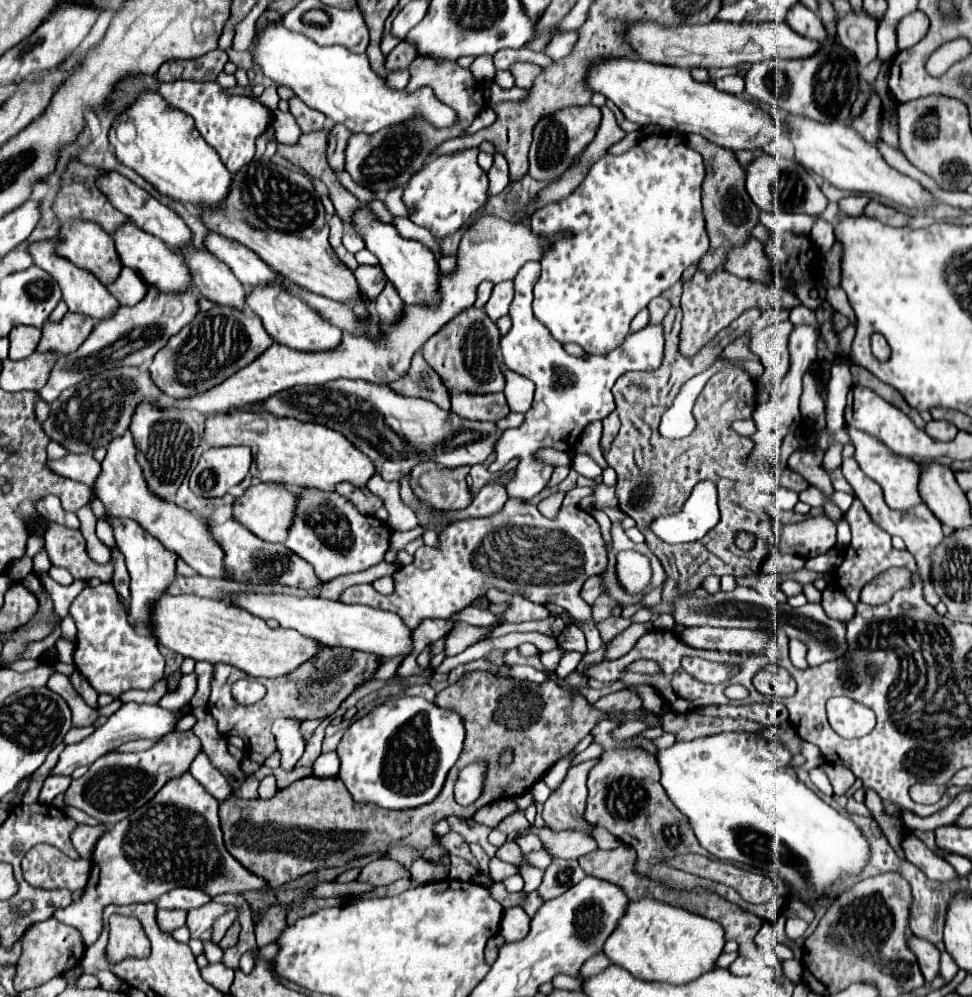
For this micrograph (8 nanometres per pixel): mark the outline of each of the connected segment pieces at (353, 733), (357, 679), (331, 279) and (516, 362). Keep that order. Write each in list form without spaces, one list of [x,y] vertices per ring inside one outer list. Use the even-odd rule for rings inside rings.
[[[401,697],[391,699],[377,709],[373,709],[369,715],[359,717],[343,735],[337,755],[341,761],[339,779],[345,783],[347,791],[355,801],[375,803],[391,811],[403,811],[403,809],[417,809],[419,805],[427,805],[435,801],[435,797],[441,793],[445,775],[459,759],[459,753],[463,751],[465,741],[465,727],[459,713],[441,709],[423,697]]]
[[[321,647],[319,653],[311,659],[305,661],[299,669],[295,669],[295,673],[283,675],[283,677],[275,677],[275,679],[261,679],[261,683],[267,687],[267,695],[255,703],[255,705],[239,705],[235,703],[235,699],[231,697],[231,685],[235,681],[241,679],[241,671],[235,669],[233,665],[213,665],[213,679],[211,679],[211,695],[209,695],[209,711],[211,715],[217,719],[219,725],[219,733],[223,737],[231,737],[237,735],[245,741],[245,751],[249,755],[259,755],[263,759],[267,759],[269,755],[273,755],[277,751],[275,745],[275,735],[271,731],[271,723],[275,721],[275,717],[285,717],[285,719],[295,719],[299,723],[309,721],[309,719],[325,719],[329,715],[333,715],[339,705],[365,681],[373,679],[373,673],[379,669],[379,661],[381,657],[371,657],[371,653],[359,653],[355,649],[339,649],[339,647]]]
[[[253,159],[239,173],[233,173],[231,193],[227,193],[223,209],[219,213],[201,209],[199,217],[211,231],[249,247],[285,281],[333,301],[367,305],[359,297],[353,271],[337,259],[329,245],[325,207],[307,175],[293,173],[271,161]]]
[[[531,261],[521,267],[515,277],[515,299],[511,303],[511,331],[501,339],[503,363],[507,369],[531,379],[535,383],[535,401],[533,407],[525,413],[525,421],[517,429],[507,429],[501,433],[501,439],[495,447],[496,460],[489,467],[491,473],[500,473],[507,461],[518,457],[519,463],[515,475],[505,483],[509,497],[531,501],[539,495],[553,473],[553,465],[535,459],[539,449],[559,449],[571,451],[577,443],[581,431],[597,419],[605,419],[613,409],[615,401],[611,395],[611,387],[627,371],[655,371],[663,363],[663,325],[647,323],[641,331],[625,337],[619,349],[605,355],[585,355],[571,357],[565,353],[559,341],[551,337],[545,325],[541,325],[531,309],[533,287],[539,279],[541,265]],[[521,462],[521,463],[520,463]]]

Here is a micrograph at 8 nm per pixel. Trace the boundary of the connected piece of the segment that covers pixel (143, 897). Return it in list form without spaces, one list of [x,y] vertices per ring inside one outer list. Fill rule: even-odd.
[[[185,773],[173,781],[169,781],[155,797],[151,803],[143,805],[141,809],[133,811],[125,821],[117,821],[107,831],[97,839],[91,855],[91,875],[89,883],[83,891],[83,895],[73,901],[69,907],[59,909],[55,917],[61,923],[67,923],[75,927],[83,943],[89,947],[95,943],[95,939],[101,933],[101,917],[103,909],[107,905],[131,905],[131,903],[147,903],[147,901],[157,901],[163,893],[175,889],[175,887],[197,887],[209,893],[211,897],[219,893],[241,893],[241,891],[253,891],[261,889],[267,883],[247,871],[231,853],[223,847],[223,835],[219,829],[219,817],[217,817],[217,799],[209,795],[203,785],[199,785],[191,773]]]

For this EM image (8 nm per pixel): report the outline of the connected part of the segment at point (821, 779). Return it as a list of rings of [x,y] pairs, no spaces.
[[[817,767],[817,769],[811,769],[809,771],[809,775],[811,775],[811,781],[813,781],[813,785],[823,793],[823,795],[833,795],[833,789],[831,789],[831,783],[829,783],[829,779],[827,779],[827,775]]]

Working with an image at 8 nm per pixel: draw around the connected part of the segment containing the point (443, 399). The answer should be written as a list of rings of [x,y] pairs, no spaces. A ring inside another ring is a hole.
[[[419,351],[411,359],[411,367],[407,369],[407,373],[399,381],[393,381],[389,387],[407,397],[425,397],[433,401],[437,407],[451,411],[451,399],[447,387],[443,385],[441,377],[425,363]]]

